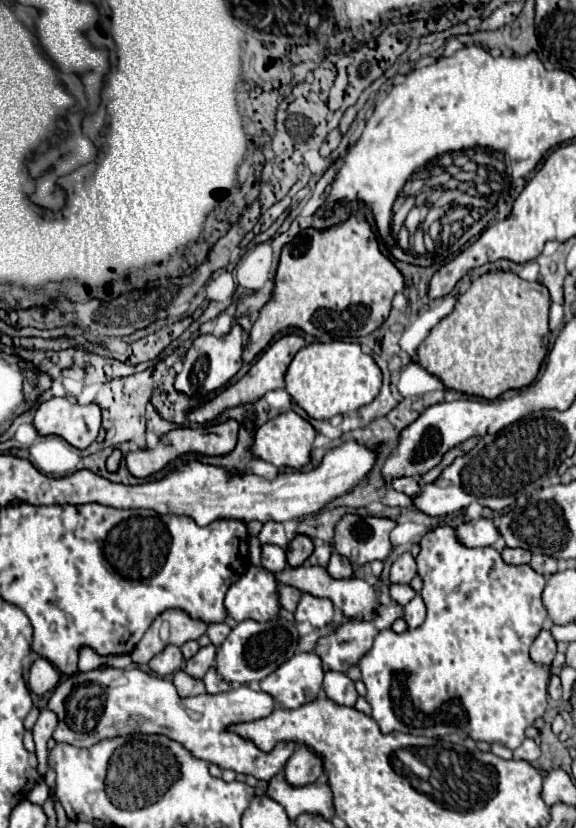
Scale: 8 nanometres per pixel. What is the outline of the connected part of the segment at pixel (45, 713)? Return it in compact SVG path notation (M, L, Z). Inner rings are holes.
M42 709L40 711L40 717L32 729L34 733L34 743L36 743L36 757L38 760L37 769L41 776L44 778L48 771L48 739L52 737L54 729L56 729L56 715L48 709Z

